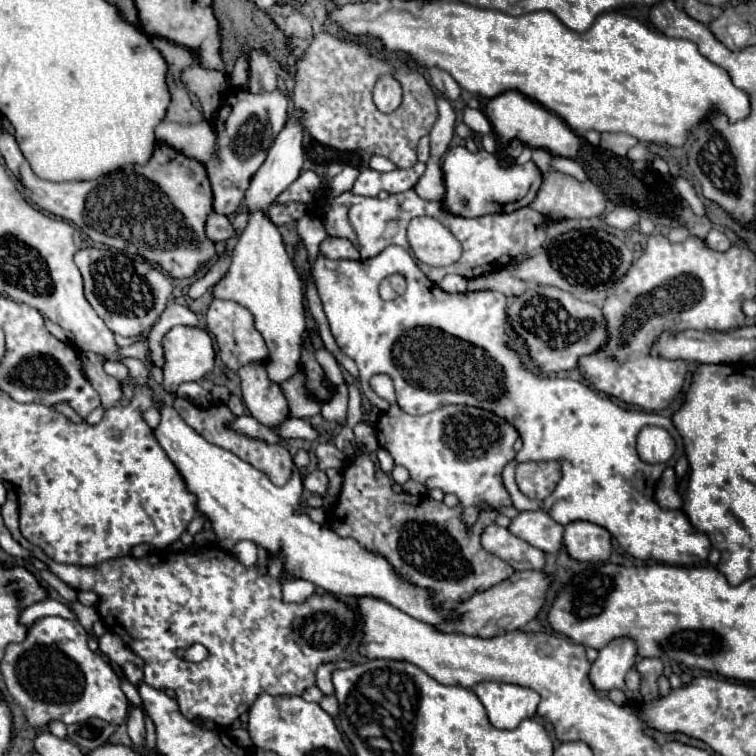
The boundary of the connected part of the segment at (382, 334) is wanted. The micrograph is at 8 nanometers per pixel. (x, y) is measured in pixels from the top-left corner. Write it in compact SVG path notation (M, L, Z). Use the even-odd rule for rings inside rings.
M298 242L296 250L294 250L294 266L296 266L298 274L302 276L302 280L306 280L308 276L312 278L312 282L314 282L314 286L316 286L316 290L318 290L320 302L322 302L322 306L324 306L324 314L326 314L328 324L330 324L330 332L332 332L332 336L336 338L336 344L340 346L340 350L342 350L346 356L350 356L350 358L356 362L358 370L360 370L360 388L362 388L362 392L366 394L366 398L368 398L372 404L376 404L380 410L386 410L388 402L386 402L384 398L380 398L380 396L370 388L368 380L370 380L370 376L374 376L374 374L386 372L386 374L390 374L392 380L394 380L396 402L398 402L398 406L400 406L404 412L408 412L408 414L418 416L418 414L434 412L434 410L438 410L438 408L442 408L442 406L448 406L448 404L468 404L468 406L480 406L480 408L484 408L484 410L492 410L494 414L506 418L506 420L518 430L518 434L520 434L524 446L522 446L520 454L516 454L514 462L510 462L510 464L504 468L504 472L502 472L504 486L506 486L506 490L510 492L510 498L512 498L514 508L518 508L518 510L536 510L536 500L524 498L524 494L520 494L520 490L518 490L518 486L516 486L516 480L514 480L514 468L516 468L520 462L530 462L530 460L558 460L558 462L562 464L560 488L556 488L556 490L552 492L550 498L546 498L546 500L540 502L540 508L542 508L546 514L550 514L550 518L554 518L556 522L560 522L560 524L564 524L564 526L566 526L568 522L576 522L576 520L586 520L586 522L604 526L604 528L618 540L618 544L620 544L628 554L632 554L634 558L640 558L640 560L654 560L654 562L674 564L674 566L692 566L692 564L706 562L708 552L710 552L710 548L712 548L712 546L710 546L710 540L706 538L706 534L696 532L696 530L692 528L690 520L686 518L686 514L684 514L682 510L660 510L658 504L654 502L654 496L652 496L652 494L654 494L654 486L656 486L660 474L664 472L664 468L666 468L668 464L674 464L674 462L666 462L666 464L646 464L646 462L640 460L640 456L638 456L638 452L636 452L636 436L638 436L638 432L640 432L644 426L652 424L652 426L660 426L660 428L664 428L664 430L668 430L668 432L672 434L672 438L676 440L676 446L678 446L678 454L680 454L680 452L682 452L682 440L678 438L678 432L676 432L676 428L672 426L672 420L666 418L666 416L662 416L662 414L656 414L656 412L626 410L626 408L618 406L616 402L612 402L610 398L600 396L600 394L594 392L590 386L586 386L586 384L582 384L582 382L578 382L578 380L570 380L570 378L540 378L538 374L534 374L534 372L522 368L522 360L520 360L518 352L512 350L512 348L508 346L510 326L508 326L508 316L506 316L506 296L504 296L504 294L492 292L492 290L486 290L486 292L466 292L466 294L448 294L448 292L440 290L434 282L430 282L430 280L426 278L426 274L422 274L422 270L416 266L416 262L412 260L412 256L410 256L404 248L400 248L400 246L388 246L388 248L382 250L378 256L368 258L368 260L330 260L330 258L324 258L324 254L318 252L318 256L316 256L316 260L314 260L314 264L312 264L312 262L308 260L308 250L306 250L304 242ZM392 274L402 274L402 276L406 278L406 284L408 284L406 296L400 296L400 298L396 298L396 300L392 300L392 302L384 302L384 300L378 296L378 286L380 286L380 282L382 282L384 278L388 278L388 276L392 276Z

